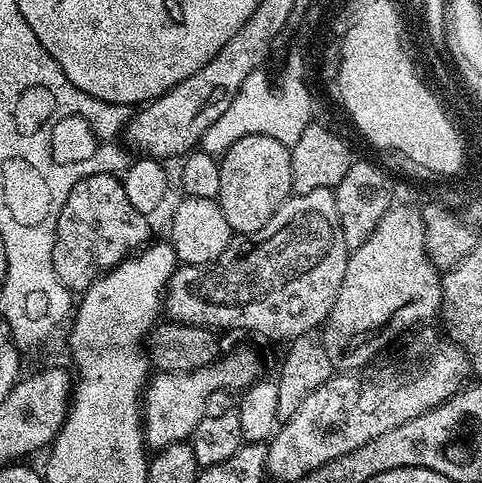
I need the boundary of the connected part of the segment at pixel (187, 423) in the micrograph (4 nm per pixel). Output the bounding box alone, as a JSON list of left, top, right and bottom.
[141,347,260,449]

